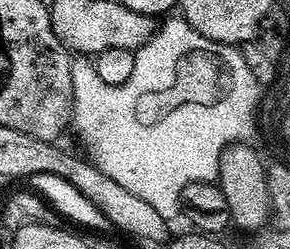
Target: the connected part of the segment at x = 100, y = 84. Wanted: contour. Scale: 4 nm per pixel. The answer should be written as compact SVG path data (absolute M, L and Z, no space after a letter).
M182 16L169 17L169 22L161 21L155 34L150 41L139 46L134 52L134 72L130 72L130 78L122 84L106 84L106 80L98 80L98 72L95 65L87 57L80 56L72 63L72 121L71 125L76 126L76 134L84 141L84 146L88 149L87 157L92 165L97 166L114 184L122 184L126 192L134 192L141 200L146 200L158 216L172 220L177 213L181 213L182 207L180 197L186 188L186 184L191 182L216 182L220 177L220 157L222 152L233 142L243 142L251 139L252 129L256 126L256 105L260 102L262 87L257 82L254 72L246 64L243 53L237 47L227 46L221 42L210 40L192 27Z

